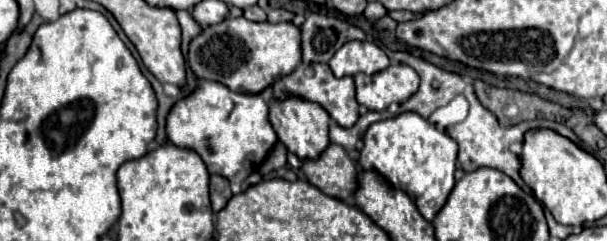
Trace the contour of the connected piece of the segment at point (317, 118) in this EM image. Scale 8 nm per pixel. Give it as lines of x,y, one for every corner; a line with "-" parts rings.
269,95
267,105
269,105
269,123
275,129
279,141
299,159
315,159
329,145
327,137
329,115
321,105
297,95
287,95
285,99
275,99
273,95

